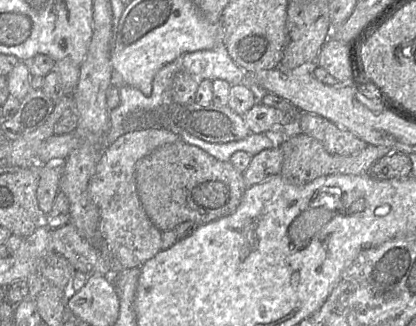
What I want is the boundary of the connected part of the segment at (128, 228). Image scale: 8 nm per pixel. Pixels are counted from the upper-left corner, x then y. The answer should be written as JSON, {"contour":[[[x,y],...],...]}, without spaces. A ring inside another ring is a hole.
{"contour":[[[146,129],[128,132],[107,148],[99,160],[94,176],[89,182],[89,195],[100,214],[99,249],[83,238],[71,223],[53,229],[50,249],[64,256],[76,271],[87,275],[111,277],[120,271],[141,267],[161,251],[162,232],[146,215],[136,188],[136,163],[153,150],[180,140],[178,134],[164,129]]]}

